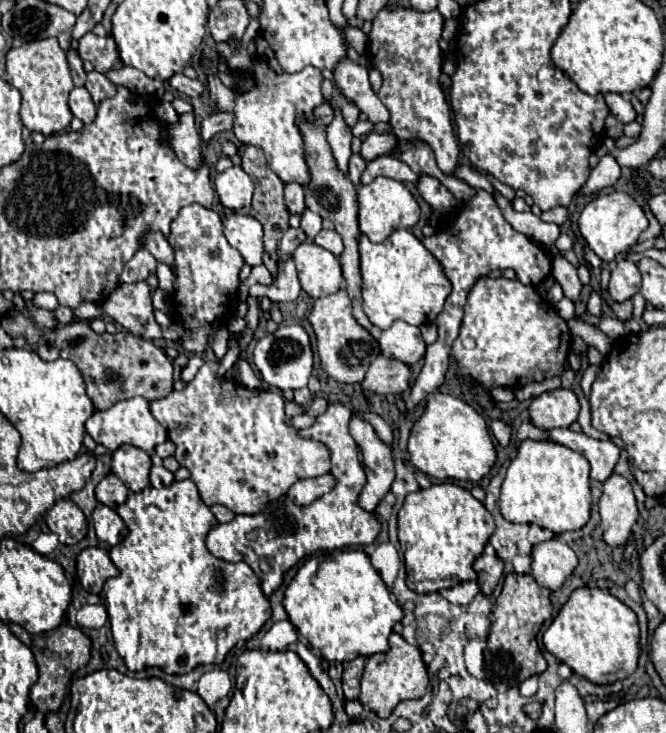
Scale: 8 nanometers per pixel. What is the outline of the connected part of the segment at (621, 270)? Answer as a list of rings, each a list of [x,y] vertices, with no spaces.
[[[620,260],[610,272],[608,292],[616,302],[624,302],[632,298],[640,290],[640,272],[634,262]]]

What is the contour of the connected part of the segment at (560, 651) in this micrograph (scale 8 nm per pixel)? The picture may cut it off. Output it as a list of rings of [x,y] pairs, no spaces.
[[[576,588],[568,602],[562,606],[550,628],[544,632],[544,646],[550,654],[554,654],[558,660],[568,664],[572,672],[588,678],[596,684],[612,684],[620,678],[628,678],[638,666],[638,642],[640,642],[640,630],[638,630],[638,618],[624,602],[620,602],[616,596],[612,596],[608,590],[600,588]]]

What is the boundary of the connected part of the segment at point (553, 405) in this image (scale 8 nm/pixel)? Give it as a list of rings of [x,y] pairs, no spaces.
[[[558,388],[536,396],[528,410],[530,410],[530,420],[536,428],[552,430],[552,428],[570,426],[578,418],[580,404],[576,402],[574,390]]]

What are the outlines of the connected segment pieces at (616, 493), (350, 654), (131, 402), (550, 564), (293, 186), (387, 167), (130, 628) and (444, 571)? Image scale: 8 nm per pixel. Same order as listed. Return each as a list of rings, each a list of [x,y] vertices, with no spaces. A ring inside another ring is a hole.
[[[612,474],[604,482],[604,490],[600,496],[600,518],[602,518],[604,542],[612,548],[622,546],[630,538],[632,526],[636,524],[638,516],[640,514],[628,478],[620,474]]]
[[[336,550],[302,562],[284,590],[282,604],[298,634],[326,660],[338,662],[388,650],[392,626],[402,618],[402,608],[390,600],[388,588],[362,550]]]
[[[128,398],[122,402],[116,402],[108,410],[96,410],[88,420],[86,420],[86,430],[88,434],[102,446],[106,446],[110,452],[120,448],[122,444],[130,444],[136,448],[142,448],[146,452],[154,452],[154,448],[162,442],[168,440],[166,428],[150,414],[150,406],[146,398]]]
[[[558,538],[540,542],[532,550],[532,576],[548,590],[558,590],[572,574],[576,564],[578,558],[574,550]]]
[[[286,182],[286,206],[292,214],[302,214],[306,210],[304,206],[304,190],[298,182]]]
[[[390,154],[378,156],[366,164],[366,170],[362,172],[362,184],[370,184],[378,176],[386,176],[386,178],[392,178],[398,182],[416,182],[418,180],[418,174],[414,174],[406,162],[402,162]]]
[[[180,480],[174,482],[172,486],[164,486],[164,488],[146,488],[138,494],[130,492],[128,500],[124,502],[124,506],[120,506],[116,510],[120,514],[120,518],[126,522],[128,526],[128,536],[116,544],[110,550],[110,558],[112,562],[118,566],[120,574],[116,578],[110,578],[104,584],[104,596],[106,596],[106,610],[108,610],[108,620],[110,620],[110,628],[112,628],[112,638],[114,638],[114,646],[118,650],[118,654],[124,658],[126,666],[130,670],[144,670],[144,668],[162,668],[166,674],[188,674],[190,670],[194,670],[200,664],[222,664],[224,656],[228,654],[228,650],[232,650],[238,642],[246,642],[248,638],[252,638],[262,626],[264,622],[270,618],[272,610],[270,610],[270,602],[266,598],[266,594],[260,588],[260,578],[252,572],[252,568],[246,562],[226,562],[220,558],[214,558],[206,544],[206,524],[216,524],[214,514],[208,510],[208,506],[202,502],[196,486],[192,480]]]
[[[452,482],[434,484],[426,490],[418,490],[416,494],[408,494],[400,512],[398,512],[398,538],[400,548],[406,560],[406,584],[416,594],[434,594],[446,588],[454,588],[460,582],[476,580],[476,572],[472,568],[474,560],[482,554],[488,538],[492,536],[492,514],[478,502],[468,490],[460,488]]]

